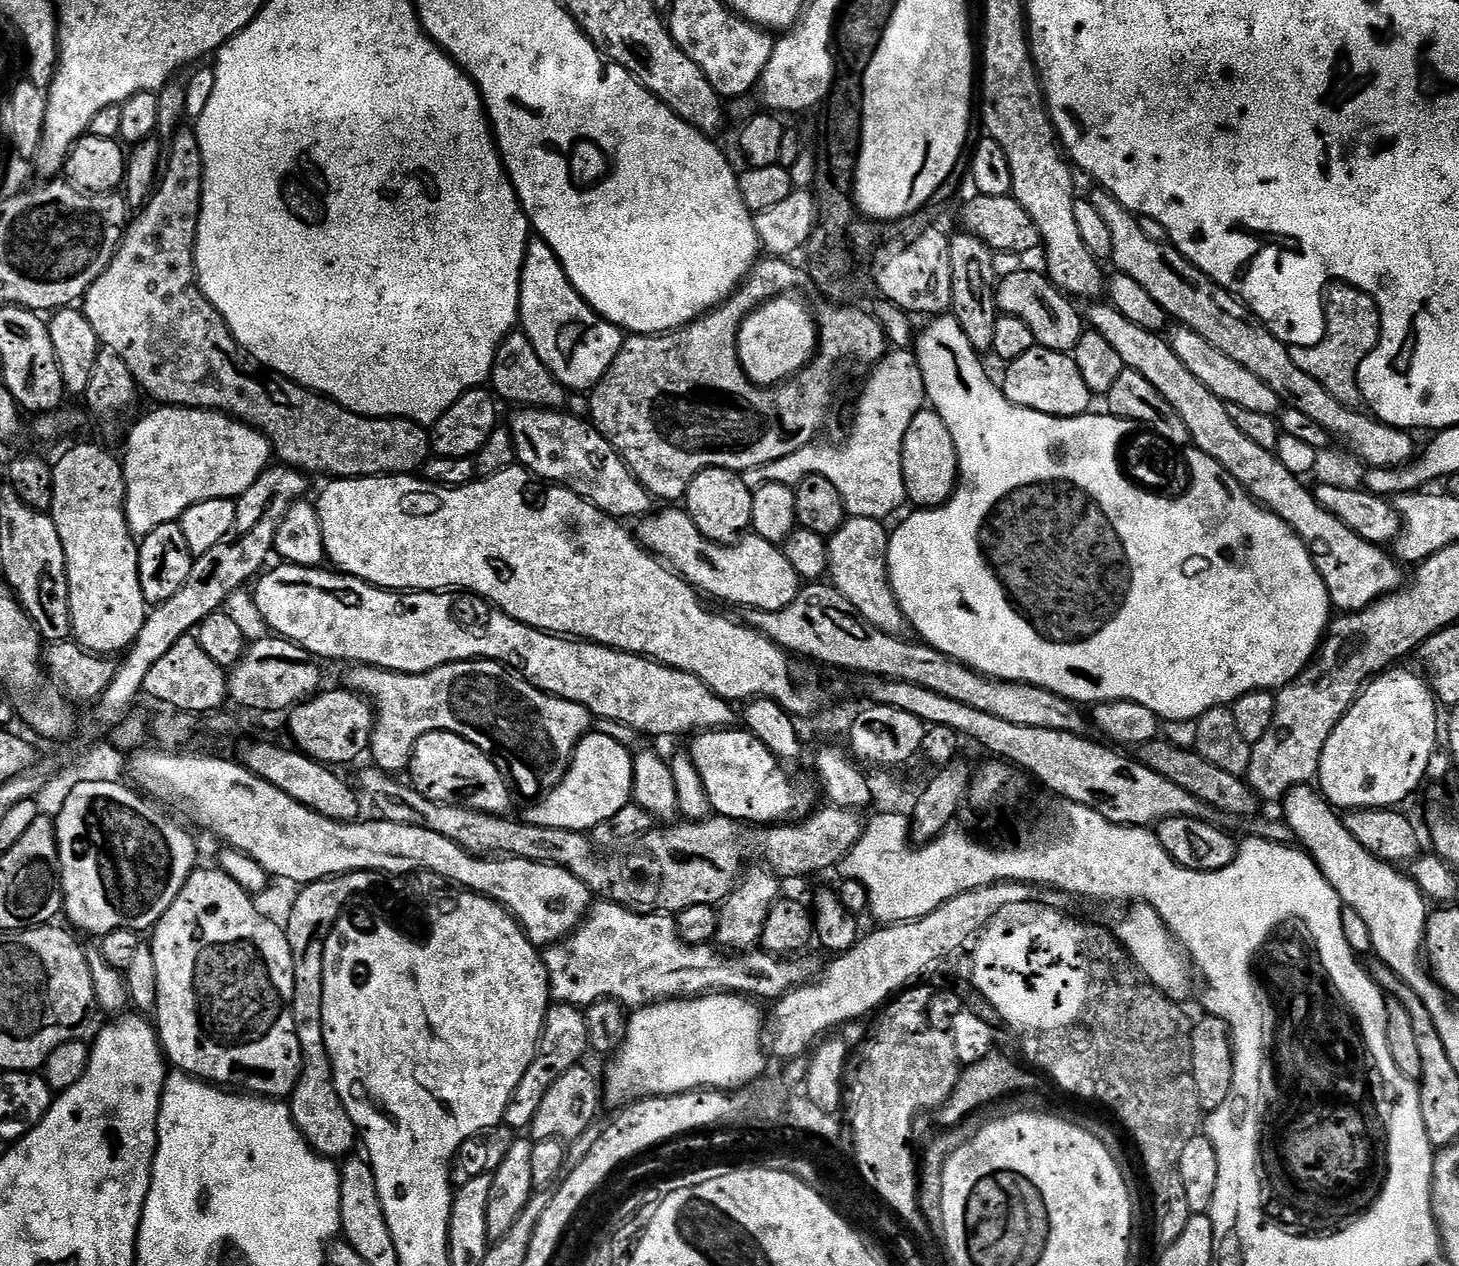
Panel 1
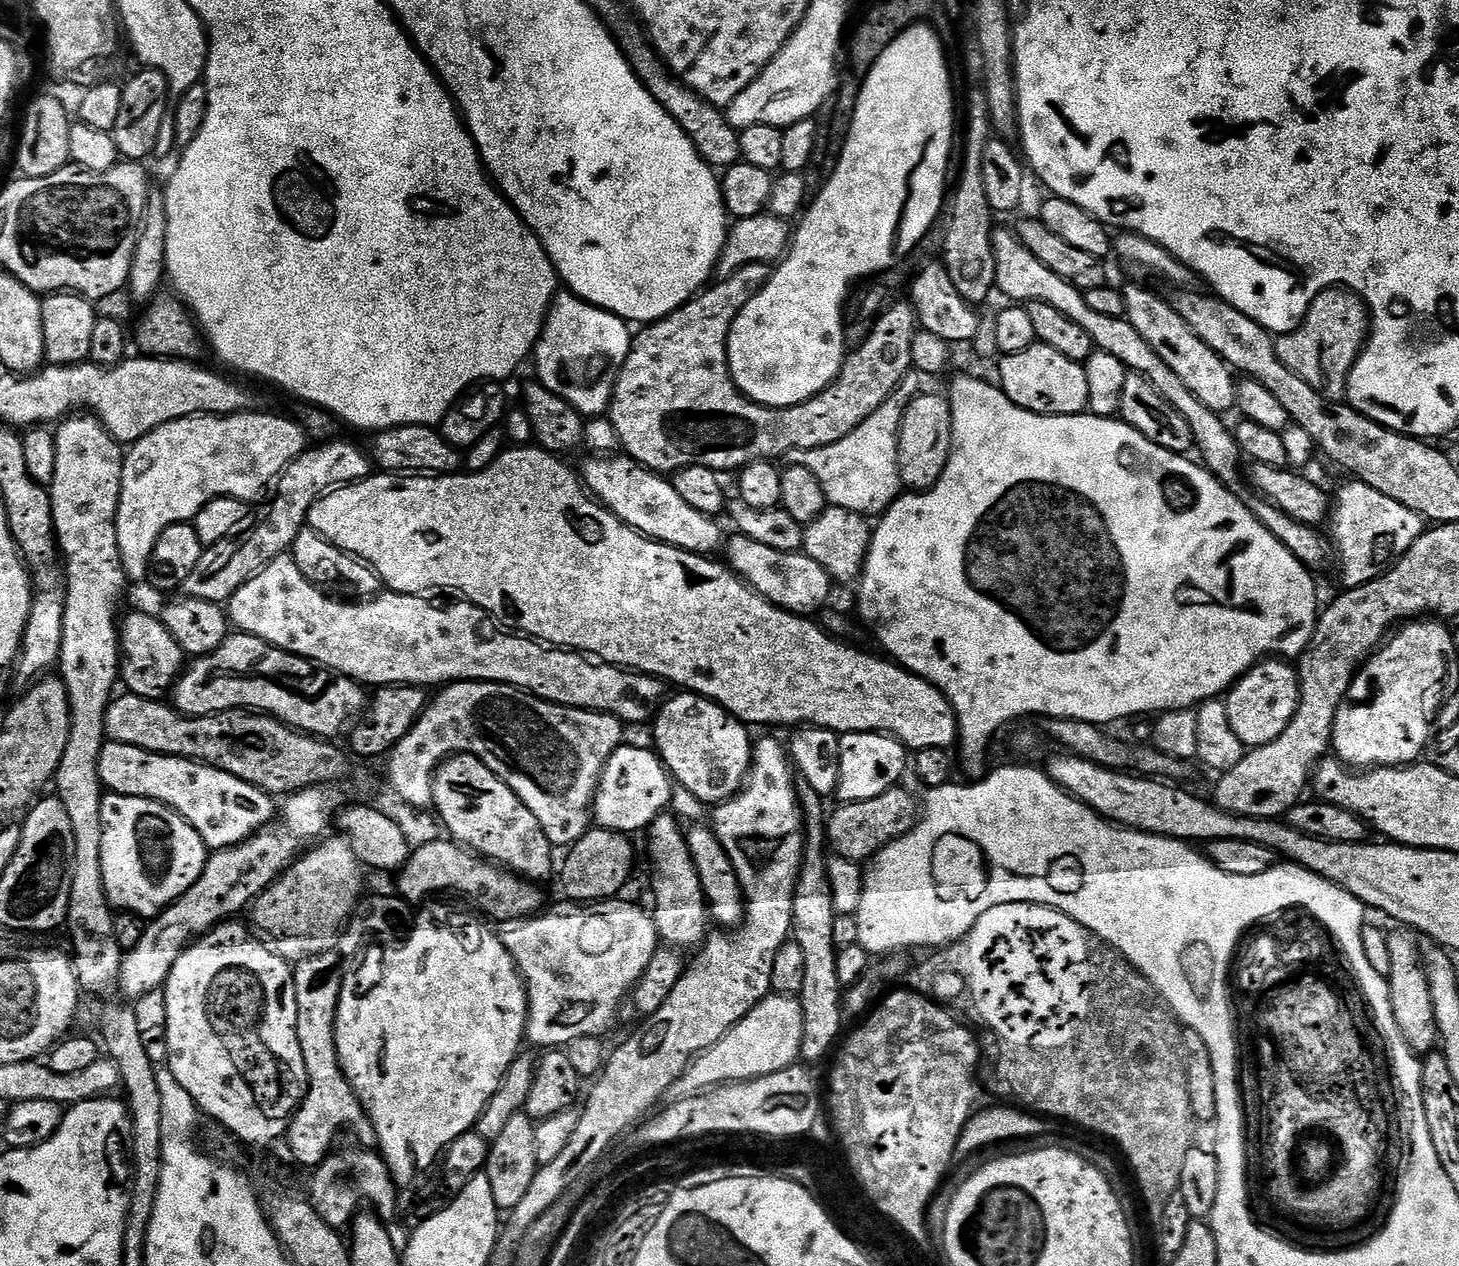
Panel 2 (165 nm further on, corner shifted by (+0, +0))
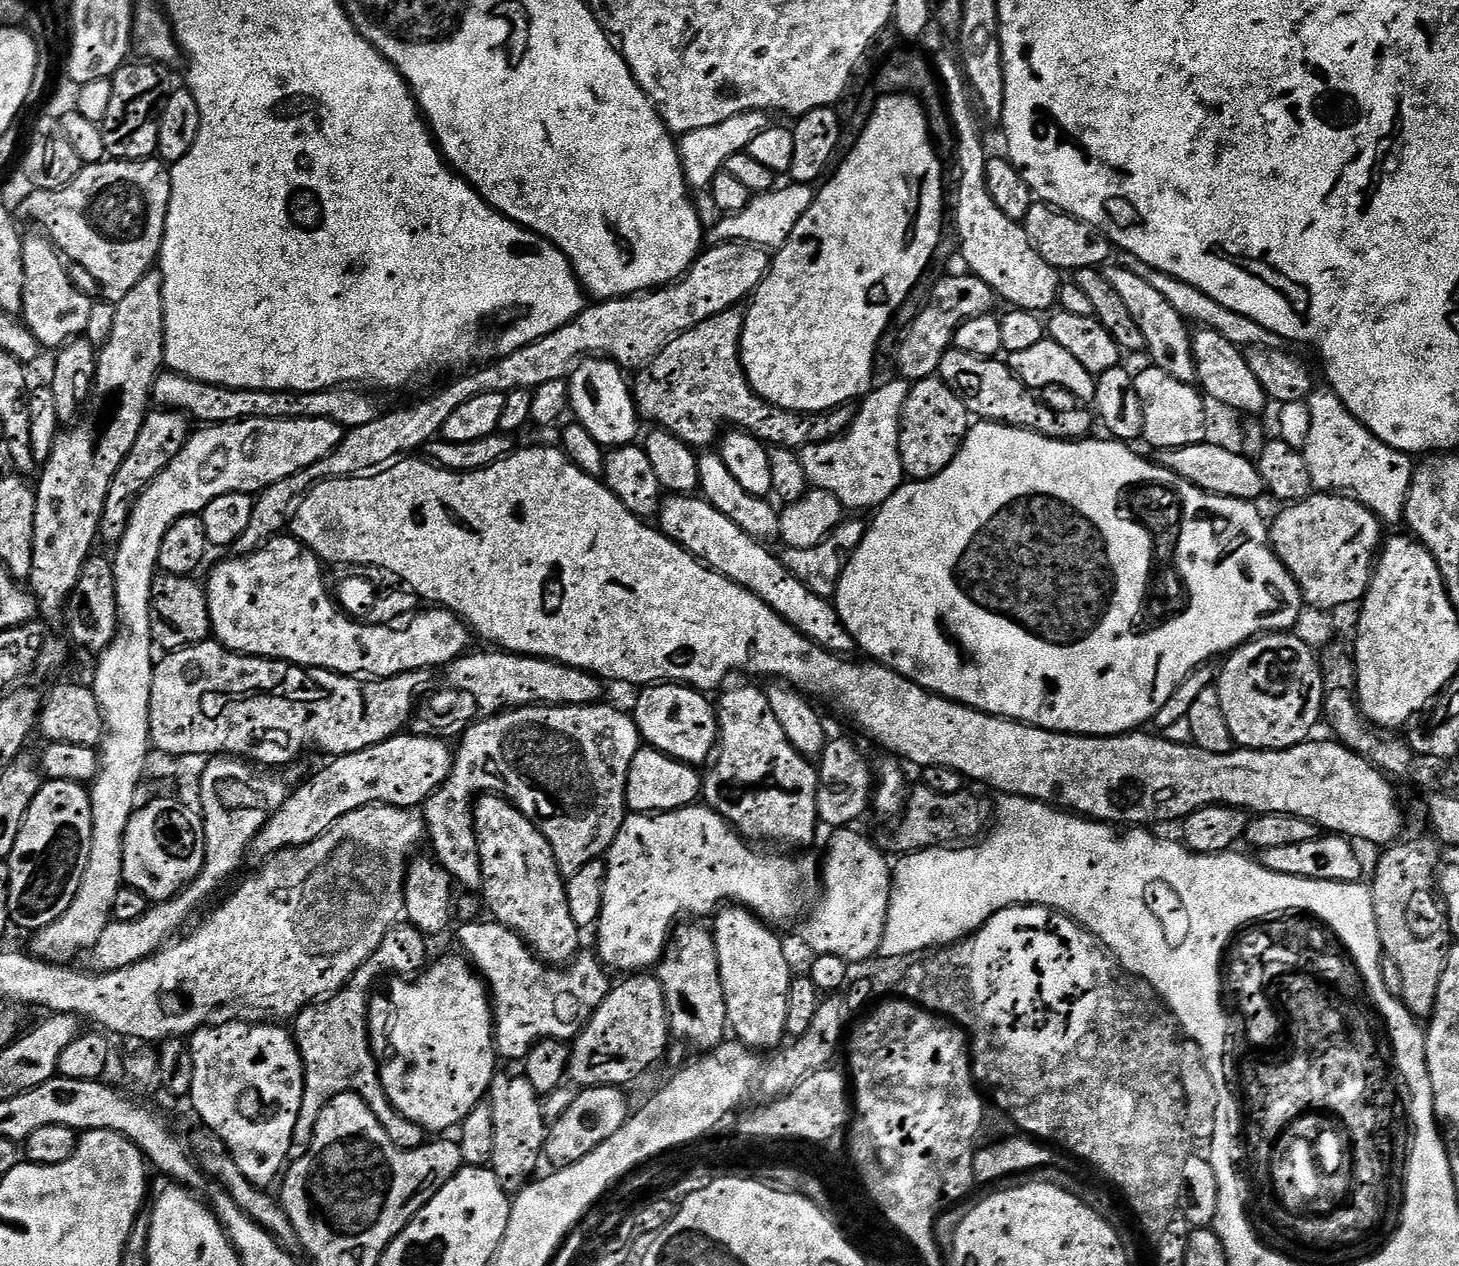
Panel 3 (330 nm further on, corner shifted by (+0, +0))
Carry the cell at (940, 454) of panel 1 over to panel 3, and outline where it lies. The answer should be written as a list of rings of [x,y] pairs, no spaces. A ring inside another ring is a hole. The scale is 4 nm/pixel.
[[[933,378],[915,381],[906,398],[904,413],[900,415],[900,457],[905,473],[912,480],[931,480],[939,472],[946,470],[946,466],[950,466],[950,462],[958,454],[969,427],[970,413],[964,405],[964,399],[954,390],[950,390],[950,386],[946,386],[943,380]]]

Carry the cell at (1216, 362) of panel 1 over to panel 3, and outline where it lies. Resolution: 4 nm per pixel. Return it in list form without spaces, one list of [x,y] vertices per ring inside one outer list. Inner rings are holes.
[[[1109,267],[1106,272],[1110,286],[1118,290],[1126,310],[1130,310],[1134,322],[1138,322],[1138,330],[1142,330],[1142,338],[1146,338],[1148,343],[1147,351],[1152,352],[1151,363],[1157,368],[1166,370],[1166,374],[1178,378],[1178,382],[1195,385],[1197,378],[1196,363],[1192,357],[1193,333],[1188,332],[1189,325],[1185,318],[1180,316],[1178,310],[1174,310],[1174,306],[1170,306],[1170,302],[1150,286],[1145,278],[1140,277],[1136,270],[1111,268]]]

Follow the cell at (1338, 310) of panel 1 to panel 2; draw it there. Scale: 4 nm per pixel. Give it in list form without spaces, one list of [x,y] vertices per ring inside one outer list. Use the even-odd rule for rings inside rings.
[[[1343,287],[1328,288],[1325,292],[1319,292],[1310,302],[1304,321],[1292,332],[1286,332],[1275,337],[1276,353],[1284,365],[1306,386],[1313,388],[1318,395],[1323,396],[1329,402],[1340,402],[1348,394],[1348,376],[1352,373],[1352,367],[1356,360],[1365,351],[1364,343],[1370,340],[1370,313],[1364,299],[1355,292]]]

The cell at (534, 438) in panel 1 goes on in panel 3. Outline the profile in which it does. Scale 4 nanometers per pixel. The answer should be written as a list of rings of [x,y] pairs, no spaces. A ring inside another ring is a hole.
[[[668,494],[663,497],[658,511],[659,531],[675,544],[691,552],[712,571],[750,590],[766,606],[770,606],[790,626],[794,626],[818,646],[838,656],[847,657],[857,651],[856,639],[846,630],[835,603],[827,596],[814,594],[806,582],[794,578],[783,559],[771,552],[769,545],[758,542],[742,526],[730,522],[722,510],[696,494]]]

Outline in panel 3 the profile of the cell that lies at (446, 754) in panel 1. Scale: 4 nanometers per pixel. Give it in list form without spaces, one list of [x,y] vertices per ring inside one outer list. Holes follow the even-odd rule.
[[[495,794],[481,795],[473,803],[472,821],[476,831],[484,883],[482,900],[487,911],[488,908],[492,911],[489,912],[491,919],[498,924],[505,924],[519,936],[523,936],[529,950],[545,964],[564,966],[575,960],[581,951],[582,930],[576,925],[574,918],[570,918],[570,902],[566,902],[564,889],[566,878],[560,873],[560,867],[554,858],[554,850],[550,842],[546,842],[542,830],[538,830],[538,826],[534,826],[534,822],[530,822],[530,818],[526,818],[526,814],[522,814],[522,810],[515,808],[509,800]]]

